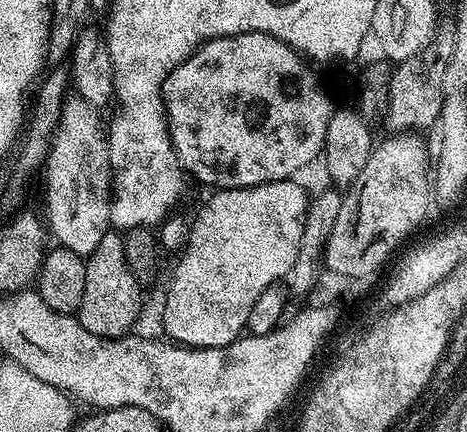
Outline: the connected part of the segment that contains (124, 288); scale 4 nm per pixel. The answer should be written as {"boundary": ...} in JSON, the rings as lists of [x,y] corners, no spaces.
{"boundary":[[[109,230],[97,242],[97,250],[86,257],[85,294],[78,310],[79,321],[89,334],[104,338],[128,335],[143,308],[143,296],[138,281],[127,264],[124,237],[118,231]]]}

